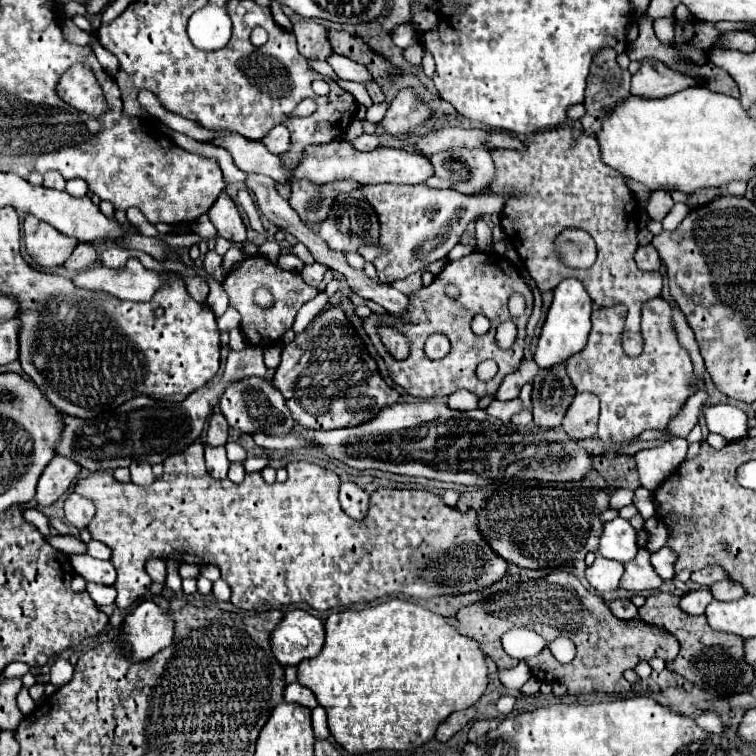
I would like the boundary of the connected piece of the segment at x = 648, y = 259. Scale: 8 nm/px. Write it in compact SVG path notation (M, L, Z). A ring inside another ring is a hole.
M642 245L642 247L638 247L636 253L634 253L634 259L636 259L636 265L638 265L642 271L658 271L658 267L660 267L658 251L656 251L652 245Z

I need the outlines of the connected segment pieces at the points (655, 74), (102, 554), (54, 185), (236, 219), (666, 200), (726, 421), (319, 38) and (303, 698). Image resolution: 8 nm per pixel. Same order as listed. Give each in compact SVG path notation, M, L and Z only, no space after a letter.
M642 59L640 69L632 75L632 95L640 97L666 97L670 93L682 91L686 87L696 87L698 79L678 73L658 59Z
M90 541L88 543L88 555L92 555L92 557L96 557L96 559L110 559L110 555L112 555L112 551L110 551L110 547L108 545L104 545L104 543L100 543L100 541Z
M48 171L44 175L44 187L50 187L50 189L58 189L58 191L64 191L64 185L66 181L62 179L62 175L58 175L58 171Z
M226 191L220 193L220 197L214 203L214 207L208 211L208 217L214 223L214 227L218 229L220 237L224 237L228 241L234 241L234 243L247 241L247 228L242 223L238 207L226 195Z
M655 190L654 193L650 195L646 213L648 213L648 217L650 217L652 221L662 221L662 219L668 215L668 211L672 209L672 205L674 205L674 201L672 201L670 193Z
M706 405L702 409L702 415L706 419L708 431L720 433L728 441L746 437L746 431L748 431L746 415L738 407L734 407L734 405Z
M316 21L296 23L294 35L298 39L298 51L306 59L326 59L332 53L332 47L326 39L326 27Z
M290 683L286 689L284 689L284 701L286 703L298 703L302 707L308 707L308 709L314 709L318 705L314 693L306 687L302 687L300 683Z

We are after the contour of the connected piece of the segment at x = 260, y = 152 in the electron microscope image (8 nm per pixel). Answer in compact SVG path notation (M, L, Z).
M216 133L212 143L228 149L234 157L236 167L242 169L244 173L260 173L272 177L278 183L290 183L282 159L278 155L272 155L260 141L250 141L236 133L234 135Z

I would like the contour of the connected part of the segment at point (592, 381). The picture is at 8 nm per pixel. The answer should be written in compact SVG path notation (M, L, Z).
M664 299L646 301L640 323L644 349L638 357L628 357L622 349L626 307L620 303L616 307L600 307L592 313L588 345L566 361L566 371L576 391L590 391L600 399L598 437L604 443L624 443L646 429L664 429L680 413L686 399L698 387L704 387L704 383L694 383L690 355L680 347L670 317L672 309Z

